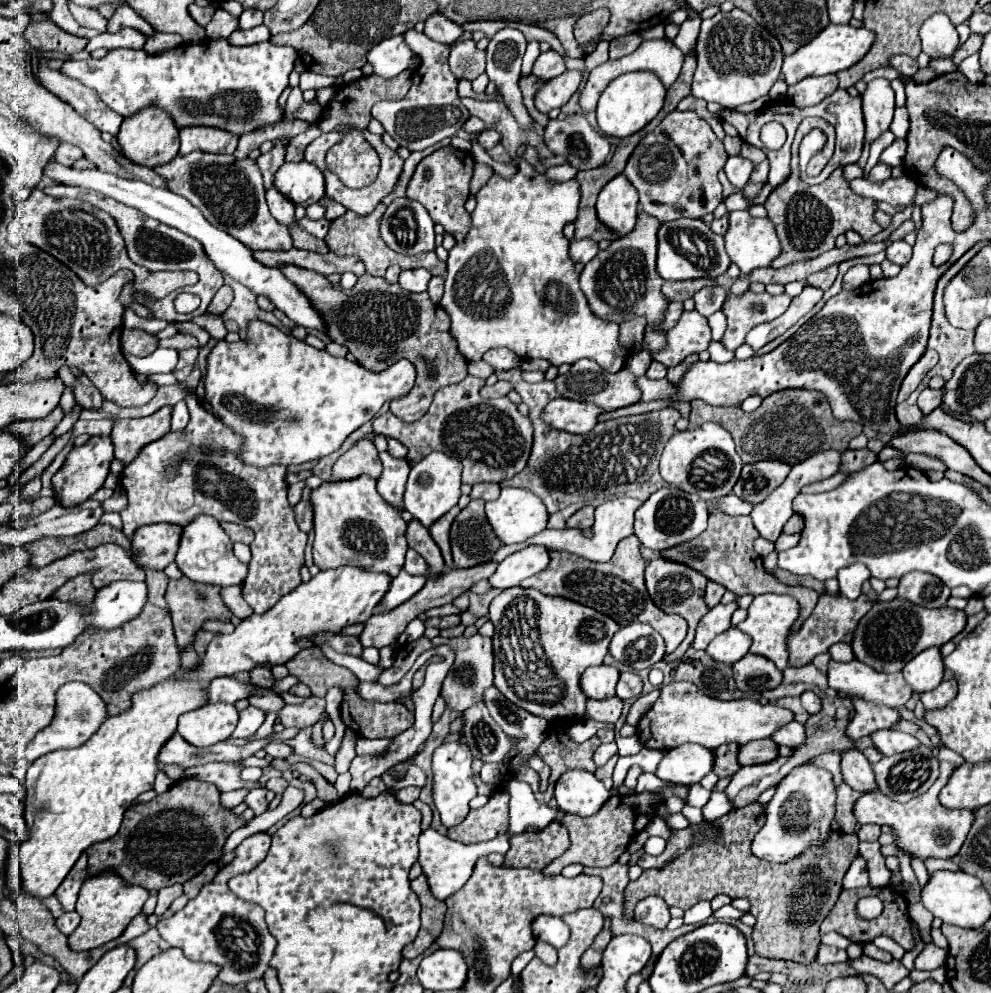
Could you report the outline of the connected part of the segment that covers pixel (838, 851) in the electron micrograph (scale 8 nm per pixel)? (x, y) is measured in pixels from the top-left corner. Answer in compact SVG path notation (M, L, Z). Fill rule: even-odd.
M757 802L738 810L732 810L710 822L713 826L720 826L724 830L720 840L694 844L686 854L674 858L668 866L664 866L660 870L658 868L644 870L638 880L628 882L628 886L624 890L624 920L632 922L634 906L638 904L638 900L644 900L652 894L664 898L664 902L668 906L680 906L682 910L692 908L700 900L712 900L716 894L726 894L730 898L746 898L746 900L750 900L750 914L756 918L756 924L752 930L756 954L794 954L792 960L802 962L802 964L810 964L812 960L816 960L816 952L818 952L818 944L820 944L820 934L818 934L820 924L828 916L828 912L834 908L838 894L842 890L842 878L844 878L846 870L850 868L854 856L858 854L858 836L832 830L828 840L822 846L808 846L804 850L804 854L792 858L790 862L774 864L774 862L766 862L766 860L758 860L750 852L750 844L752 844L756 832L764 826L764 822L766 822L766 804Z

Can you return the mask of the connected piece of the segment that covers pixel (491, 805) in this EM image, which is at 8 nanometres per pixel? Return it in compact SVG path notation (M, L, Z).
M498 784L494 796L486 806L470 810L464 822L448 830L448 836L458 842L478 842L492 840L494 836L508 832L508 790L504 784Z

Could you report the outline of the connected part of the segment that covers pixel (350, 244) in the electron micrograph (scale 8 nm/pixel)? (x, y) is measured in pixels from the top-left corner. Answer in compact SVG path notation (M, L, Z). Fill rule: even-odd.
M378 204L370 214L360 216L354 212L346 212L342 216L338 216L336 220L330 220L330 230L326 234L326 244L330 248L330 252L334 252L336 256L358 256L364 266L366 266L366 274L370 276L384 276L386 268L390 264L398 264L402 270L410 270L410 268L426 268L432 272L432 276L442 276L446 272L446 264L442 260L438 260L436 252L420 252L418 256L404 256L394 252L392 248L388 248L382 240L380 240L380 216L384 214L384 204Z

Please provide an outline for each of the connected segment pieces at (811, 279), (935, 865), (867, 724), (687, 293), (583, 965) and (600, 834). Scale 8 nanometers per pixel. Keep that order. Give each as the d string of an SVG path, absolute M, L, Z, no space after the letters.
M832 264L832 266L824 268L822 272L814 272L812 276L808 276L806 284L816 286L816 288L822 288L822 290L828 290L828 288L832 286L832 282L834 282L834 278L836 278L836 274L838 274L838 264Z
M928 858L924 864L930 874L936 870L961 871L961 868L951 860Z
M854 698L854 706L856 706L856 714L846 730L852 740L858 740L882 728L890 728L898 720L898 710L892 710L892 708L874 706L860 698Z
M696 278L696 280L682 280L682 282L664 282L662 292L668 296L668 300L684 302L686 298L692 298L698 290L706 286L718 286L714 278Z
M606 918L606 926L604 926L604 930L596 936L594 944L584 952L584 956L582 956L582 960L580 960L580 970L582 970L582 972L590 972L592 968L600 966L602 952L604 952L606 944L608 944L610 938L612 938L612 934L610 934L608 928L610 928L610 922L608 922L608 918Z
M676 786L670 790L662 790L658 794L630 794L630 796L612 796L604 808L590 818L580 818L574 814L566 814L562 818L562 824L566 826L566 830L570 832L570 848L556 858L554 862L550 862L542 874L544 876L558 876L562 872L564 866L580 862L584 866L610 866L616 862L616 858L626 850L626 846L632 842L632 838L644 830L644 826L650 822L650 818L654 816L654 806L662 800L666 800L668 796L680 796L682 800L686 800L686 786Z

